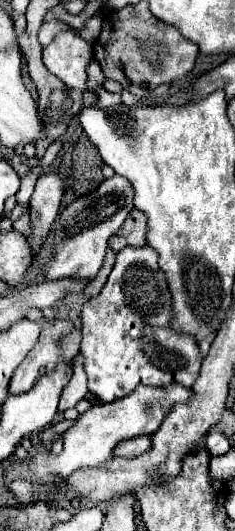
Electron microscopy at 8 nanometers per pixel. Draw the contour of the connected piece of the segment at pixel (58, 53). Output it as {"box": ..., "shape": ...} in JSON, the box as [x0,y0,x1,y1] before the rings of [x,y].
{"box":[42,32,92,92],"shape":[[[60,32],[42,50],[42,60],[66,86],[80,92],[86,90],[86,68],[92,60],[92,46],[76,32]]]}

